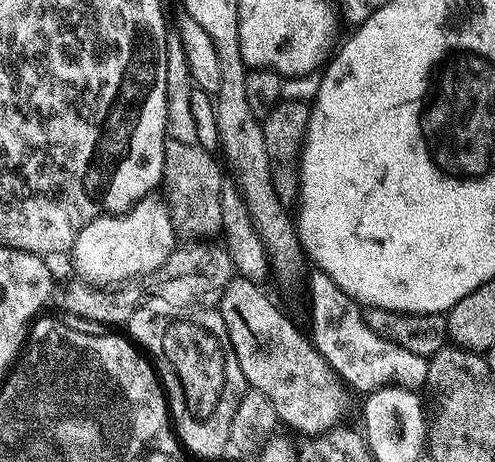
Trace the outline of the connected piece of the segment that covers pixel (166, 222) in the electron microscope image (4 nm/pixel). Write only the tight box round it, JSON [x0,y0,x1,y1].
[71,195,179,286]

